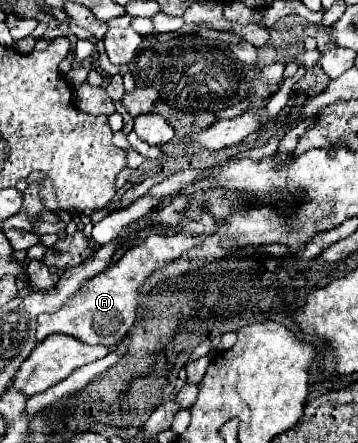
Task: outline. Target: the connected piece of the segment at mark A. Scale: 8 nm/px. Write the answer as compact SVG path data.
M149 233L141 241L129 245L121 259L107 267L101 275L97 275L85 289L69 301L69 305L61 307L57 313L51 315L41 315L39 317L39 327L37 327L37 339L43 341L51 333L65 333L73 335L79 341L85 341L89 345L107 345L115 347L125 333L133 327L135 323L135 311L141 301L141 291L139 287L147 281L151 273L161 269L163 265L173 263L179 259L183 253L193 249L193 235L187 233L173 233L173 235L163 235L163 233Z

